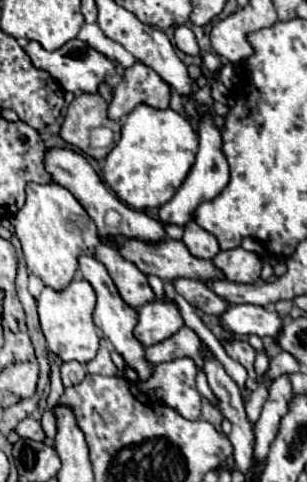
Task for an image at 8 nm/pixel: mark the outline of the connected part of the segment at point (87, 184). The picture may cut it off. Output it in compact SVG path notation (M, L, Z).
M46 148L46 152L44 152L44 166L46 166L46 172L52 176L54 182L58 182L60 186L66 186L78 198L78 202L82 202L82 206L86 208L90 218L96 222L100 238L124 236L124 238L134 238L134 240L152 242L152 244L156 244L156 242L166 238L164 226L158 220L146 216L140 210L132 210L130 206L122 204L116 198L116 194L112 194L106 188L106 184L102 184L102 180L98 178L94 168L86 160L86 156L70 150L70 148Z

